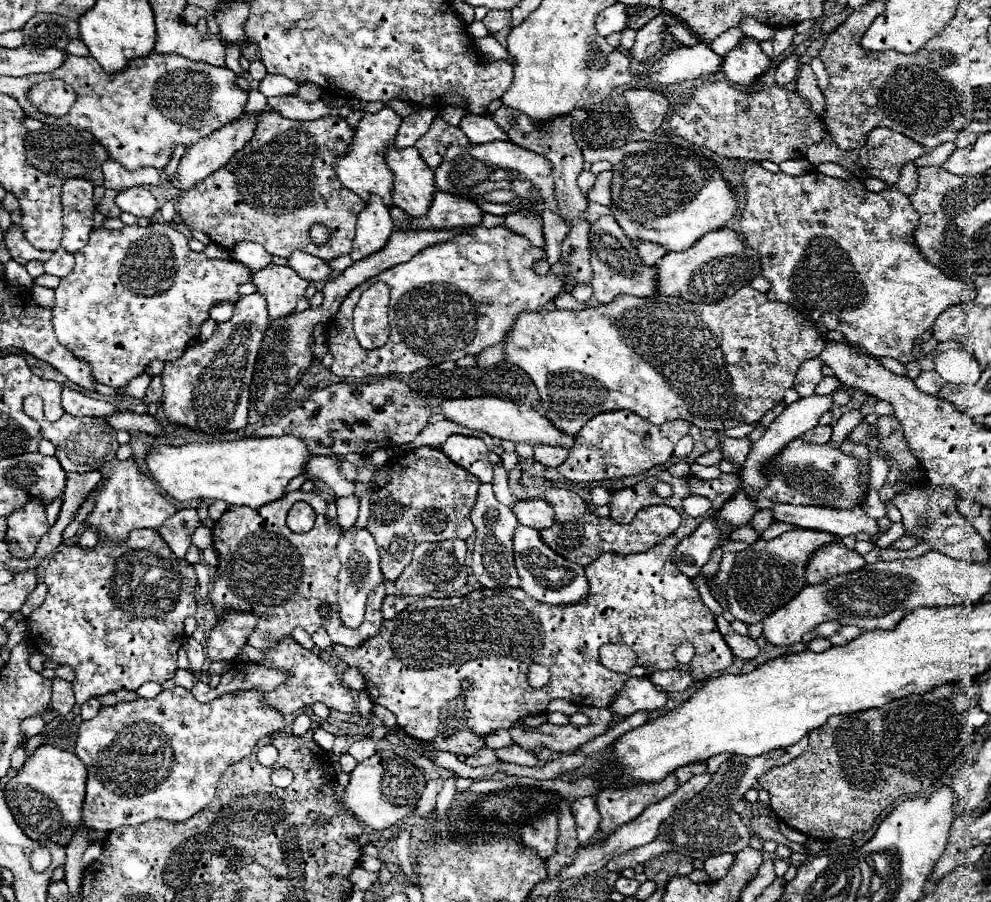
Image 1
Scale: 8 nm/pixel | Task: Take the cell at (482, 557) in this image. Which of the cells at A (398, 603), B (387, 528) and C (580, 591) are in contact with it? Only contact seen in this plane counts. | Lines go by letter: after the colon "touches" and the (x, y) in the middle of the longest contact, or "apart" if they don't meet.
A: apart
B: touches (471, 509)
C: touches (513, 556)

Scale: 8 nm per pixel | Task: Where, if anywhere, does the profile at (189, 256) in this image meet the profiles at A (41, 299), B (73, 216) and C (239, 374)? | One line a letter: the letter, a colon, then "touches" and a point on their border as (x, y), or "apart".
A: touches (54, 298)
B: touches (87, 241)
C: touches (180, 356)

